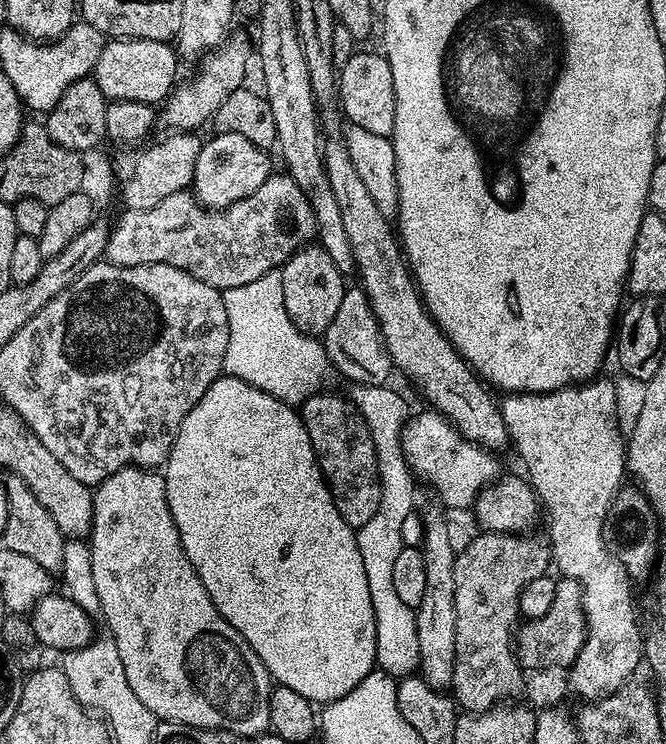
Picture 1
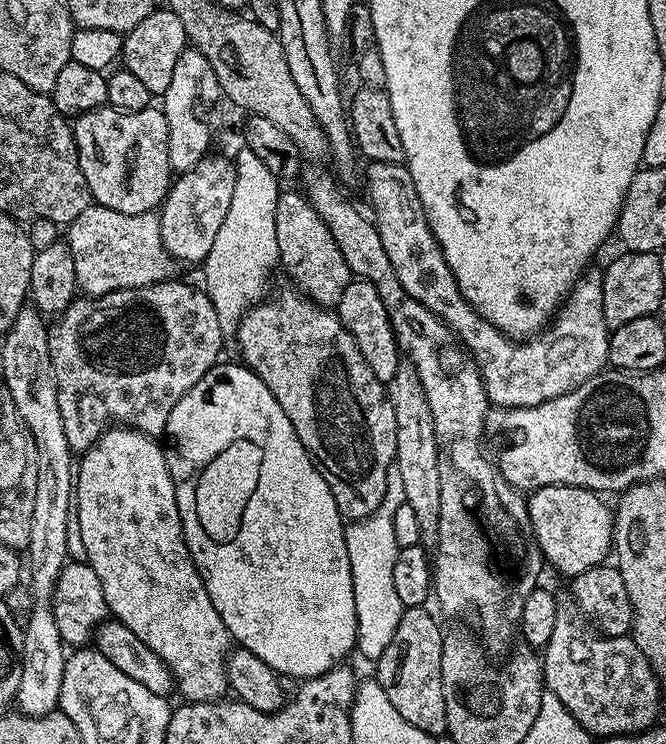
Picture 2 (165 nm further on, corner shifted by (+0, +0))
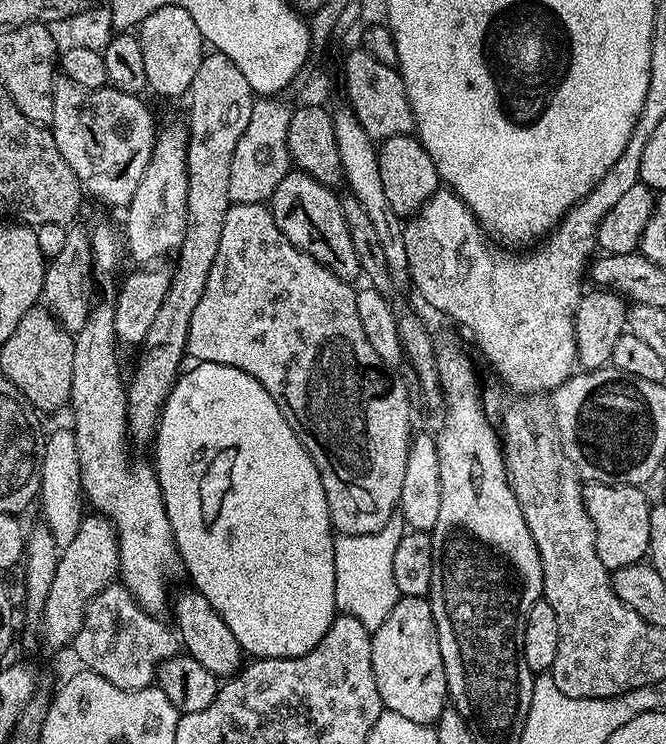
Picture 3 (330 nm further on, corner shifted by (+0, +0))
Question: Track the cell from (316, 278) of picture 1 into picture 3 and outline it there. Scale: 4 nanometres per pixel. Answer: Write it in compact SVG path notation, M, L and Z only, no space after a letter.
M288 171L272 194L270 211L284 237L298 250L310 254L310 258L322 262L326 270L349 282L355 281L355 276L361 275L358 253L354 251L350 230L346 230L346 218L342 214L340 196L333 189L305 172Z

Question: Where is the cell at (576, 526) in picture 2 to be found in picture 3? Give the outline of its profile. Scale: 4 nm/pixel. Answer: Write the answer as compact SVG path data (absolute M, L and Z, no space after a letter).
M634 484L583 485L584 505L596 535L596 553L610 570L641 563L648 556L650 542L650 499L643 487Z

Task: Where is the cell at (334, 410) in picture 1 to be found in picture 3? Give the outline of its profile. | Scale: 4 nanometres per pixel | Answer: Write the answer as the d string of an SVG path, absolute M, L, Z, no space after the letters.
M263 203L232 204L226 214L226 222L222 222L222 242L218 242L218 254L214 258L214 266L210 266L210 278L206 278L206 290L202 290L202 298L194 309L194 318L190 318L187 351L187 355L193 361L234 366L250 374L250 378L257 380L266 390L266 394L274 398L288 425L295 428L296 435L300 437L302 446L310 454L314 466L318 466L322 490L326 490L326 502L330 506L332 526L341 537L374 534L382 530L386 522L390 522L399 505L399 494L402 493L403 479L406 475L406 458L414 435L412 402L408 398L408 388L402 381L392 377L395 375L382 362L382 358L374 354L374 346L366 342L366 330L362 330L362 321L358 319L357 289L352 287L349 281L338 278L338 274L326 270L322 262L295 248L284 237L282 230L278 230L271 211Z

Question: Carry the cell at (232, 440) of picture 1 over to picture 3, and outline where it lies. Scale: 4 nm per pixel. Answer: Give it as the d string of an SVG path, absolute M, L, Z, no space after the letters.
M196 362L191 366L193 368L189 372L187 369L177 379L171 394L166 398L154 441L156 477L162 490L166 514L170 518L170 530L174 534L179 563L182 568L184 564L185 570L188 571L188 576L192 579L191 587L200 592L202 598L210 602L210 606L214 606L222 622L230 626L230 634L238 638L245 653L253 652L251 655L256 658L301 656L314 650L314 646L318 646L318 642L338 615L334 598L334 529L330 518L330 506L326 502L326 490L322 490L318 466L314 466L310 454L302 446L300 437L296 435L295 428L288 425L274 398L270 398L270 394L266 394L263 386L254 378L250 378L250 374L234 366L214 362Z

